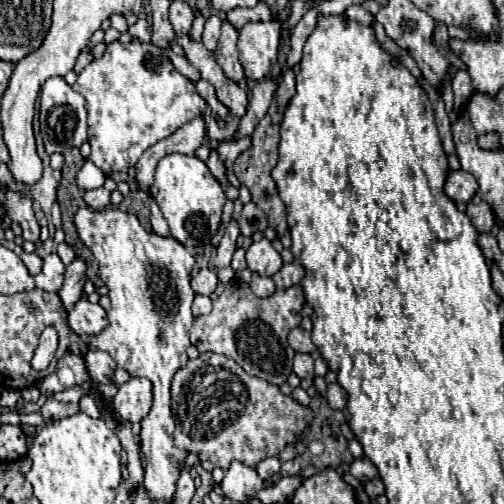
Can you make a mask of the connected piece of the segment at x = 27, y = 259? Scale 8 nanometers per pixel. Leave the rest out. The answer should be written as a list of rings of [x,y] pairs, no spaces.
[[[17,252],[19,258],[23,260],[23,264],[29,268],[29,274],[35,276],[37,272],[41,272],[41,256],[37,252],[33,254],[27,254],[27,252]]]

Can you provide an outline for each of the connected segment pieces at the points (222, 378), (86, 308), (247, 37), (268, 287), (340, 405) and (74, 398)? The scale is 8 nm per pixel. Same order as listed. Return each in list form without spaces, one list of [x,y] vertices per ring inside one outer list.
[[[205,352],[197,360],[189,360],[171,384],[175,446],[197,454],[201,460],[213,462],[227,470],[233,460],[255,468],[261,460],[279,456],[279,452],[297,440],[295,432],[305,432],[315,418],[309,406],[297,404],[291,396],[281,394],[279,386],[249,376],[235,360]]]
[[[81,298],[69,312],[67,312],[67,324],[69,328],[79,336],[95,336],[107,326],[107,318],[103,318],[105,312],[99,304],[91,304],[87,298]]]
[[[277,20],[269,22],[249,22],[239,30],[239,60],[243,64],[247,80],[263,80],[273,72],[279,58],[281,24]]]
[[[253,272],[249,286],[251,286],[251,290],[253,290],[257,296],[261,296],[261,298],[271,296],[271,294],[275,292],[275,284],[273,284],[273,280],[271,280],[269,276],[257,276],[257,272]]]
[[[335,382],[335,384],[329,384],[329,386],[327,386],[325,400],[327,400],[327,404],[329,404],[331,408],[343,410],[345,404],[347,404],[347,394],[345,394],[345,390]]]
[[[69,388],[69,390],[63,390],[59,394],[53,394],[57,400],[61,402],[79,402],[81,394],[85,392],[85,388]]]

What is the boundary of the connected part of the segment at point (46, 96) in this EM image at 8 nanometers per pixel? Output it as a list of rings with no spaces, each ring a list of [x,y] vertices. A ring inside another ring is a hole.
[[[49,78],[41,88],[41,110],[39,126],[47,154],[63,154],[73,146],[81,146],[87,140],[87,112],[85,98],[75,92],[63,78]]]

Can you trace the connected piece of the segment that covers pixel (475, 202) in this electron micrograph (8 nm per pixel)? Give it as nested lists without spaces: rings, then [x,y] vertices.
[[[473,196],[473,200],[467,202],[467,210],[465,214],[471,218],[473,226],[479,230],[479,232],[489,232],[491,226],[493,226],[493,214],[491,214],[491,206],[481,200],[479,196]]]

